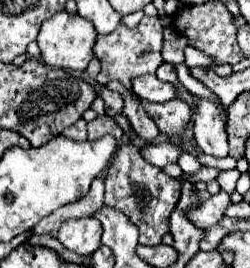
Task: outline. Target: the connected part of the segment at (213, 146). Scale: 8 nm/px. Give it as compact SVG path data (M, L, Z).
M194 95L196 101L196 119L194 119L194 139L198 147L216 157L228 155L228 141L224 131L224 119L222 119L222 107L218 101L204 99Z

